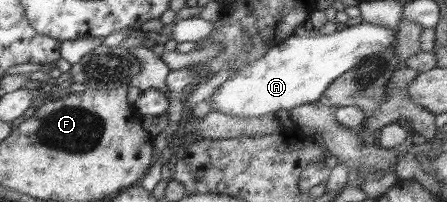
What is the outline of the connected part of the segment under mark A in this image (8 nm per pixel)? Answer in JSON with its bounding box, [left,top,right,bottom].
[209,21,396,120]

